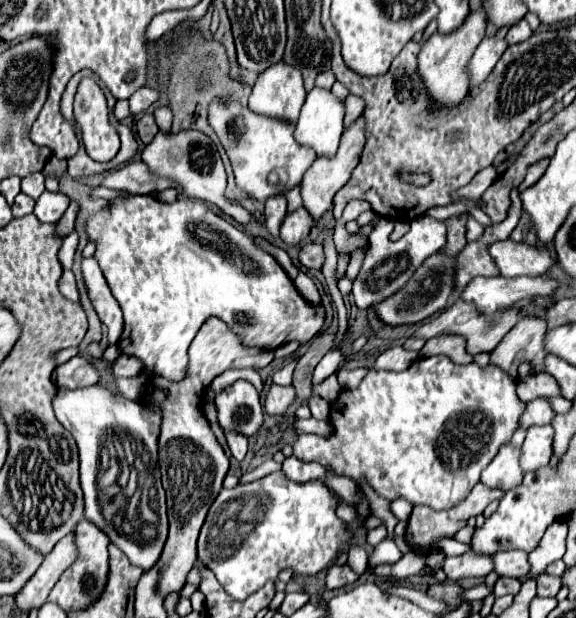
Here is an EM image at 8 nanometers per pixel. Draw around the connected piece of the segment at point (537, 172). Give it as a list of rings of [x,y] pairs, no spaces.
[[[540,159],[540,161],[536,161],[536,165],[532,163],[530,167],[528,167],[527,174],[525,176],[524,181],[518,187],[519,193],[524,191],[524,189],[532,186],[540,177],[544,174],[546,167],[549,164],[549,159]]]

